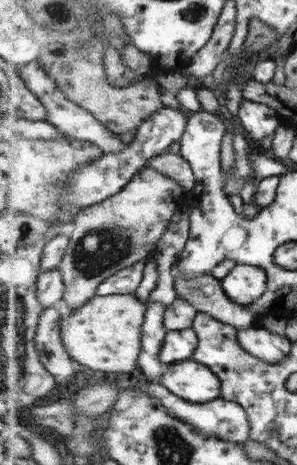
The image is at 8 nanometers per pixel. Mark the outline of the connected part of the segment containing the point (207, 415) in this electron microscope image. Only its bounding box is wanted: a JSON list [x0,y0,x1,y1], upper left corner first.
[149,383,252,443]

